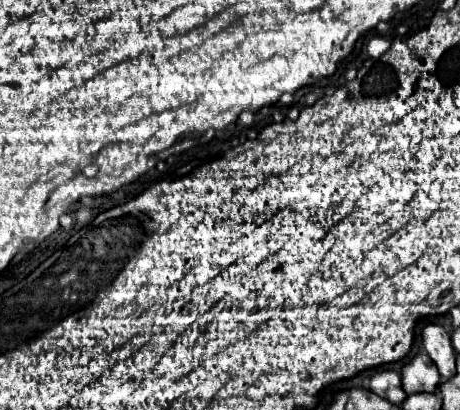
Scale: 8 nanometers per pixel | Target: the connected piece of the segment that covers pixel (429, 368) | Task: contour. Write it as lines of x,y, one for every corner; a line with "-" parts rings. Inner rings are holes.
419,353
415,355
403,369
401,369
403,389
405,393
437,393
441,375
429,355

